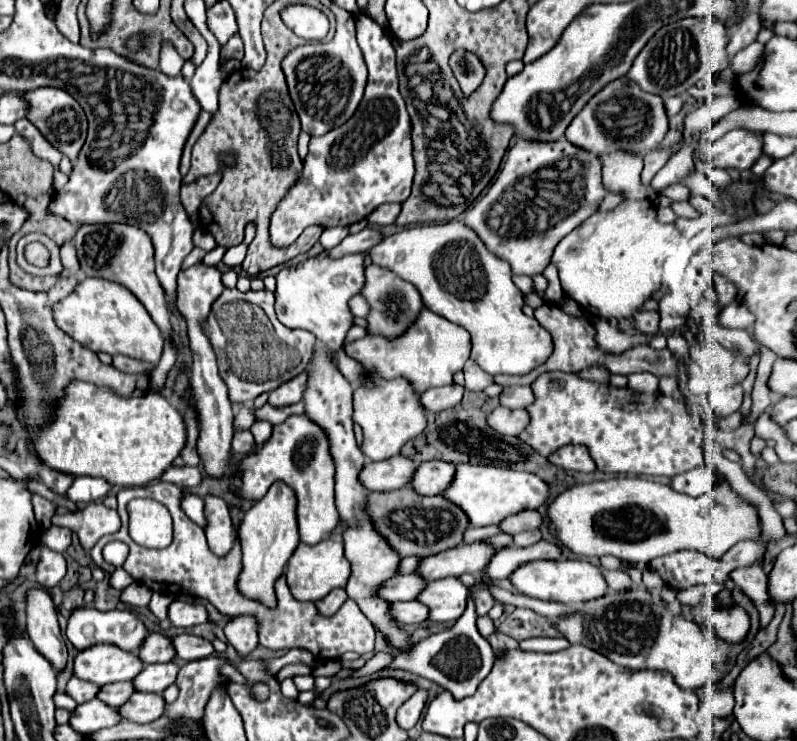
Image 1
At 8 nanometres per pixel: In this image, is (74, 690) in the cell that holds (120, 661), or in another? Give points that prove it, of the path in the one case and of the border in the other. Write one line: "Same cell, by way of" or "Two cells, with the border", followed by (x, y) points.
Two cells, with the border (74, 677), (80, 678), (81, 680), (88, 680), (90, 683), (98, 684), (102, 687)

